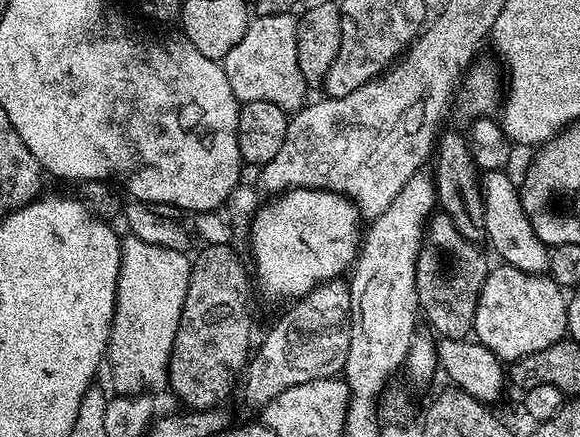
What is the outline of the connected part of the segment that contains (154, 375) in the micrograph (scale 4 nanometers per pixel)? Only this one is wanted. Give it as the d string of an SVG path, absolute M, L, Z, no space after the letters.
M130 235L122 238L121 244L121 267L119 268L119 278L117 279L117 291L115 292L115 314L113 315L113 323L111 324L111 334L107 340L106 364L111 364L111 381L115 384L114 392L119 395L130 395L132 393L141 393L144 391L155 391L160 384L161 386L167 379L167 364L171 358L173 351L173 339L177 335L177 327L181 319L181 311L185 307L185 291L189 287L189 275L191 274L192 258L187 253L178 253L172 249L165 247L153 247L153 243L141 243L141 239Z

